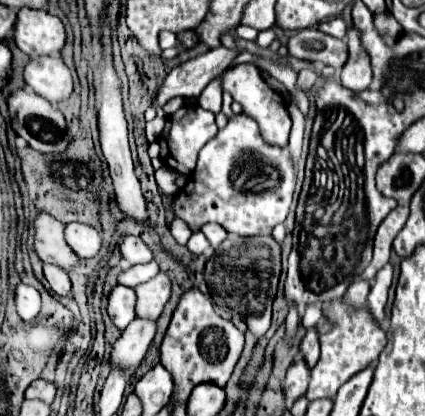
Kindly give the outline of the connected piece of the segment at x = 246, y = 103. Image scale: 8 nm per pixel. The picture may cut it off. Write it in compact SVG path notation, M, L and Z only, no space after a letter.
M238 64L234 68L228 68L220 78L222 78L220 80L222 82L222 90L228 92L236 102L240 102L242 108L244 108L244 112L258 122L262 138L268 144L286 146L288 144L290 126L292 126L288 110L286 110L286 102L284 102L284 98L278 92L274 92L272 88L268 88L268 84L264 82L264 78L260 76L260 70L254 64Z

